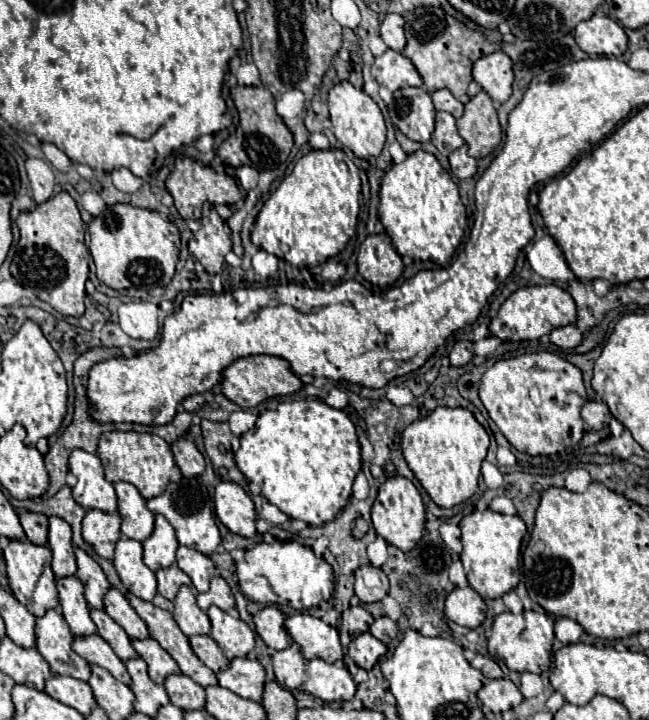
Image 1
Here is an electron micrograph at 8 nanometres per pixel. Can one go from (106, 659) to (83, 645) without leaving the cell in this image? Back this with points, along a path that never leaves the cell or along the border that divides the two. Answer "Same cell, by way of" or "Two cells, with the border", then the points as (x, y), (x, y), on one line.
Same cell, by way of (96, 649)

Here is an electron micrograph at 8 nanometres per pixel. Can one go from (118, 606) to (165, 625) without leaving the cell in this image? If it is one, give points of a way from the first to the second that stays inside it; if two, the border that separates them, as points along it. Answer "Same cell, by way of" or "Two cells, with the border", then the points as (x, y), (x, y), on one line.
Two cells, with the border (125, 595), (133, 610), (137, 612), (139, 618), (147, 625), (149, 637)

